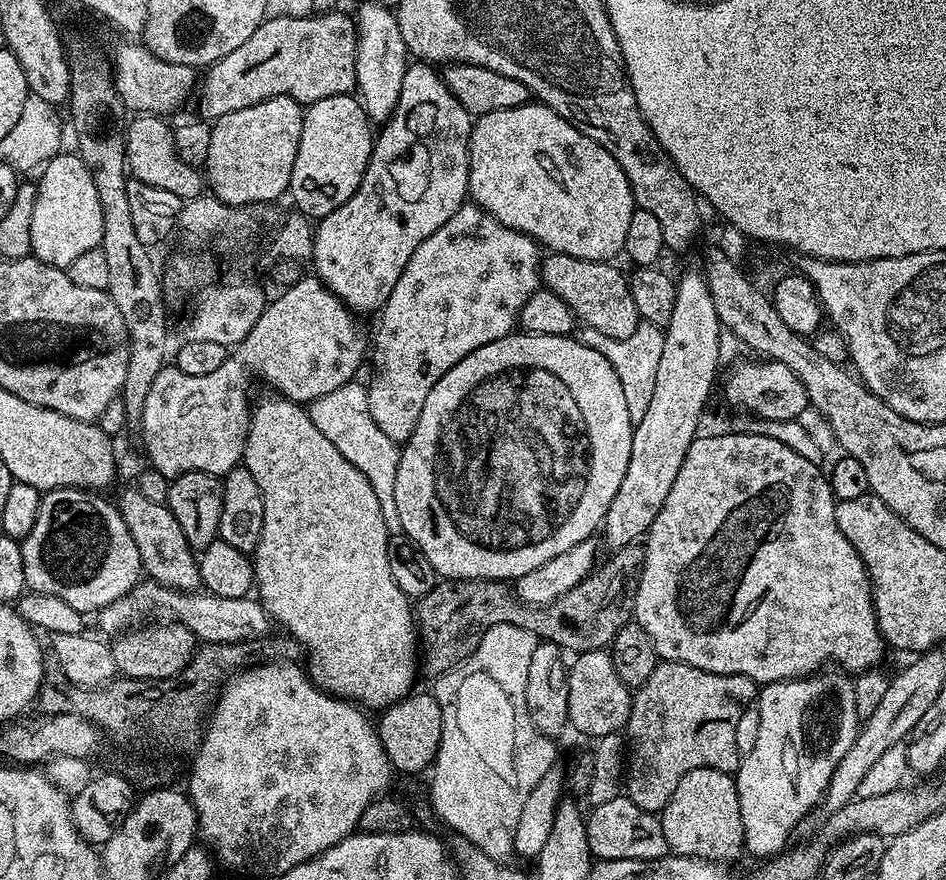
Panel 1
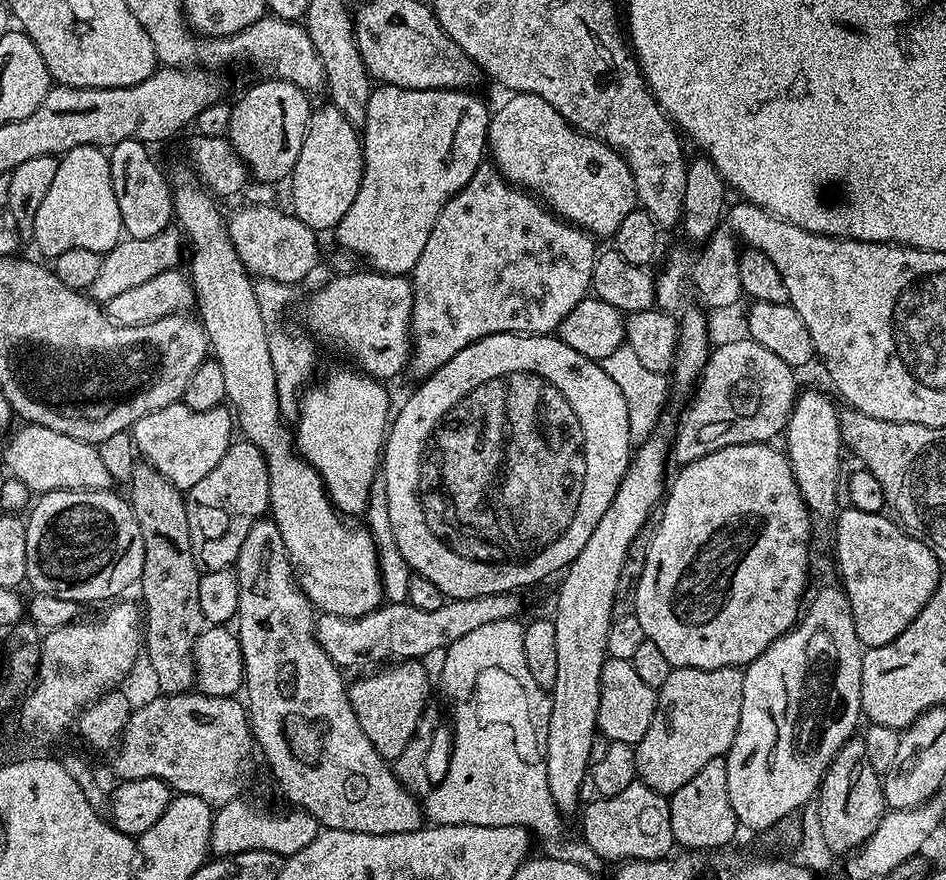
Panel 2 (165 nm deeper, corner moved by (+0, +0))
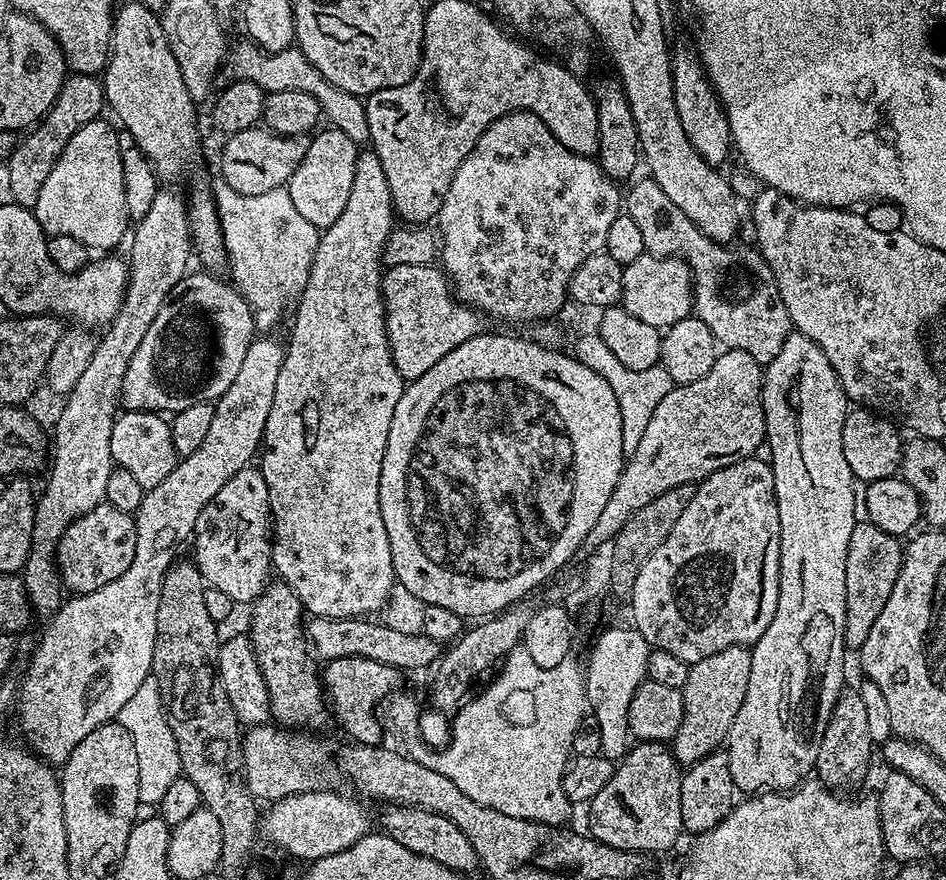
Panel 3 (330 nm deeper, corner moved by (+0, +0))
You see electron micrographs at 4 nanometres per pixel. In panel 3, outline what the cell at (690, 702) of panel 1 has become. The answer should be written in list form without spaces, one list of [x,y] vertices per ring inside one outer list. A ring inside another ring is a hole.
[[[735,644],[726,650],[718,650],[718,654],[710,654],[710,658],[702,658],[702,662],[689,667],[686,686],[682,689],[682,724],[678,726],[678,734],[670,741],[670,751],[677,764],[696,764],[727,741],[734,726],[734,718],[738,718],[738,710],[742,710],[742,702],[746,698],[751,665],[751,647]]]

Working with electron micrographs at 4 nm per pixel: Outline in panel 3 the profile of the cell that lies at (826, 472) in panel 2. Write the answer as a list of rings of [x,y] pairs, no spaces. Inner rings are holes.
[[[793,330],[789,332],[782,350],[763,369],[764,383],[761,390],[761,402],[765,412],[766,443],[772,448],[772,473],[774,474],[774,490],[780,511],[780,593],[778,594],[778,610],[774,610],[774,618],[770,626],[766,626],[766,634],[756,644],[751,645],[752,665],[750,666],[750,682],[746,686],[746,698],[742,702],[742,710],[738,710],[738,718],[734,718],[734,726],[726,741],[726,751],[730,758],[730,778],[736,783],[737,789],[745,793],[756,794],[761,790],[791,790],[804,783],[813,775],[818,758],[818,746],[822,746],[822,734],[826,734],[826,724],[830,722],[830,714],[838,702],[840,693],[845,691],[844,684],[844,627],[846,626],[846,550],[850,550],[850,534],[858,523],[854,514],[854,498],[858,495],[857,485],[846,462],[842,450],[843,423],[850,411],[850,401],[844,395],[840,379],[830,366],[830,358],[822,354],[822,350],[810,338],[801,336]]]

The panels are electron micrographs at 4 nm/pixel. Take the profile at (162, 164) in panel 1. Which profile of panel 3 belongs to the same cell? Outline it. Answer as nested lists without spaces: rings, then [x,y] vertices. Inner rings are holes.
[[[257,126],[238,130],[238,134],[227,137],[220,152],[219,179],[230,190],[238,190],[238,194],[267,194],[269,190],[285,187],[288,180],[298,170],[298,162],[306,158],[309,137],[279,136],[266,126]]]

